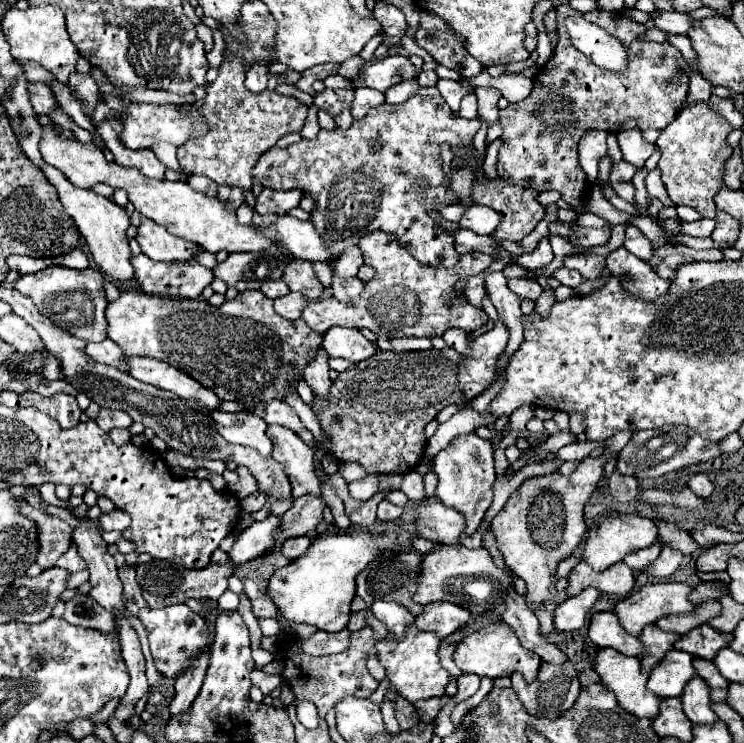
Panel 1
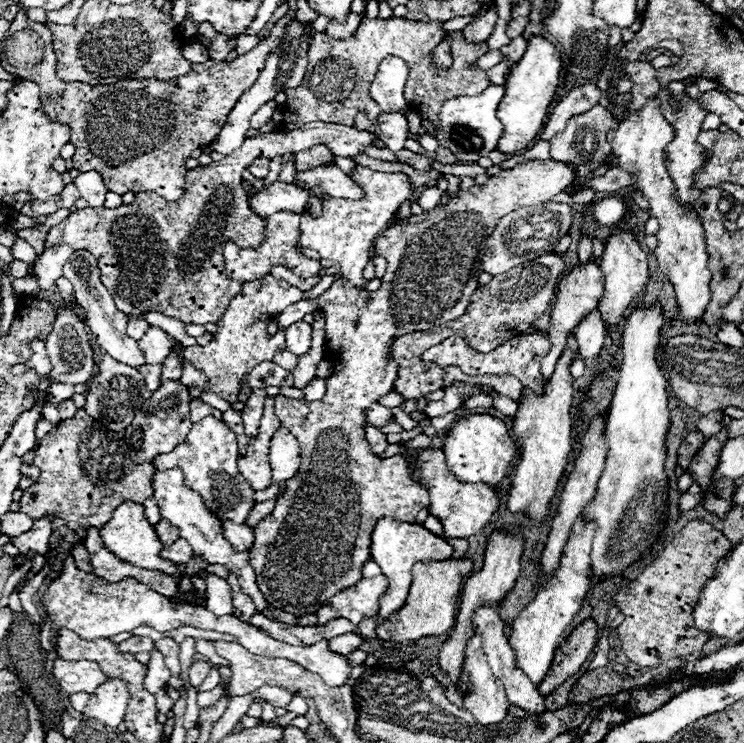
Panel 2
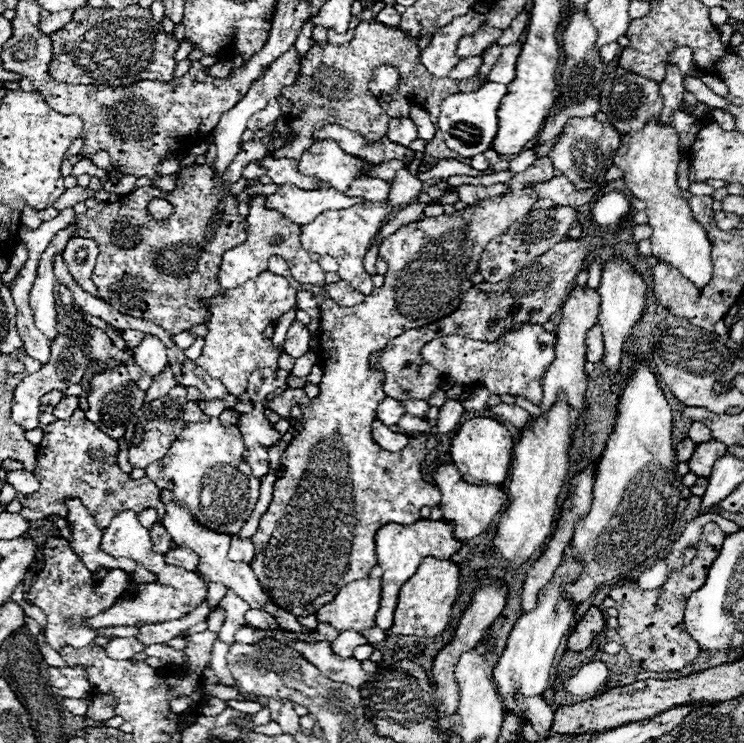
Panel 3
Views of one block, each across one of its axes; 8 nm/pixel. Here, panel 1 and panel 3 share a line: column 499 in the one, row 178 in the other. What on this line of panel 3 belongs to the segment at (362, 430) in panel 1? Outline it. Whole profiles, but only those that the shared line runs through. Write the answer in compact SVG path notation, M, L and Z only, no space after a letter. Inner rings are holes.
M332 140L314 142L308 150L302 152L298 166L304 176L316 176L320 180L326 180L340 194L348 190L348 184L352 184L356 178L366 176L366 172L372 168L370 162L346 154Z

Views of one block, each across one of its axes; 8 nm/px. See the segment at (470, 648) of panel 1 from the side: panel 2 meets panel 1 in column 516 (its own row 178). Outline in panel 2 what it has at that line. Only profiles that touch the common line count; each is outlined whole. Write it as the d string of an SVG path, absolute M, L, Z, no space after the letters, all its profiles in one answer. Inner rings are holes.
M650 98L642 110L636 110L634 114L620 120L618 128L608 134L612 152L620 158L618 166L628 170L630 174L636 174L638 182L634 188L648 198L650 214L660 222L660 230L656 234L658 248L654 250L654 254L660 270L668 276L668 280L674 286L680 318L686 324L694 324L702 320L704 308L712 298L710 290L712 274L708 270L708 254L706 254L702 222L694 210L688 210L688 206L684 206L684 202L678 200L676 184L672 182L666 168L664 148L668 146L668 142L672 142L672 138L674 138L674 128L660 114L658 98Z

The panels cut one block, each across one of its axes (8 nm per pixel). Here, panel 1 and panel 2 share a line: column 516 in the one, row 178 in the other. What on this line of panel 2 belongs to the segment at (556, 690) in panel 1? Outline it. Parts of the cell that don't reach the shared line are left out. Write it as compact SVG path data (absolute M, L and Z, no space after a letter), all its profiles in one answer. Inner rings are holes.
M670 82L668 86L662 88L662 92L658 94L658 100L660 100L660 110L662 110L662 116L668 120L670 126L674 126L676 134L674 134L674 140L666 146L666 160L668 160L668 170L672 174L672 180L676 182L676 188L678 188L678 198L692 206L698 198L700 198L700 190L694 186L694 174L698 168L702 168L708 160L708 154L704 150L704 146L700 146L696 142L698 134L702 132L702 120L704 116L708 114L708 110L704 110L700 106L698 100L690 100L688 94L684 92L684 84L682 82Z

